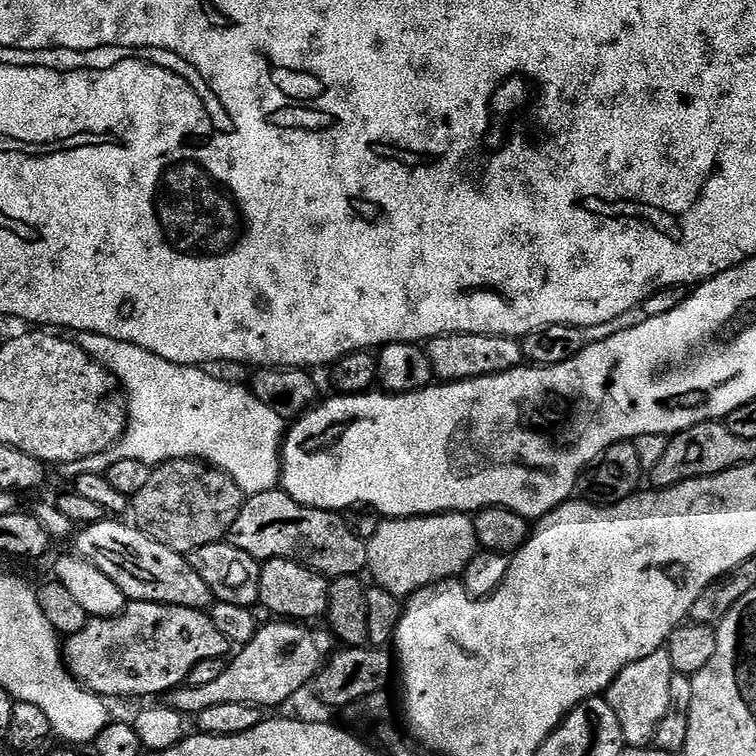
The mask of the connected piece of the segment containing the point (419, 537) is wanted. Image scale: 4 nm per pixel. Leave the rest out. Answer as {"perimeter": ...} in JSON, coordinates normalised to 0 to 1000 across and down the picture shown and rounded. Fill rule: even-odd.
{"perimeter":[[[586,677],[582,683],[540,683],[534,688],[509,687],[500,706],[489,712],[485,755],[499,774],[516,786],[538,791],[554,778],[582,767],[607,763],[632,728],[624,683],[612,677]]]}

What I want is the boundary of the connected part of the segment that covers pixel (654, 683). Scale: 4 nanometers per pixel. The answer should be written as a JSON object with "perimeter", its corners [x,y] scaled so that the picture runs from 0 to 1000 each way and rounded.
{"perimeter":[[[874,860],[828,881],[804,909],[802,925],[807,939],[817,944],[817,960],[823,960],[829,988],[851,989],[866,980],[870,960],[876,950],[881,950],[881,939],[886,939],[886,897],[890,893],[886,865]]]}

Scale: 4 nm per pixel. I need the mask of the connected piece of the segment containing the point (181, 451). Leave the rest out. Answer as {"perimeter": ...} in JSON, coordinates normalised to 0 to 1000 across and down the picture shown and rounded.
{"perimeter":[[[107,439],[103,454],[108,464],[126,476],[159,507],[169,526],[169,561],[164,575],[155,587],[138,598],[132,604],[120,603],[108,611],[110,623],[124,624],[134,619],[142,622],[161,606],[177,606],[177,611],[193,611],[198,616],[217,614],[222,608],[243,607],[274,610],[275,598],[286,593],[286,582],[298,577],[307,582],[307,619],[300,620],[302,630],[327,653],[347,653],[361,649],[372,639],[370,599],[378,575],[378,557],[368,549],[352,532],[341,532],[341,526],[327,512],[306,508],[302,503],[290,503],[279,497],[279,491],[265,484],[231,481],[220,479],[220,474],[209,474],[198,463],[188,458],[177,458],[172,452],[161,452],[151,447],[140,447],[135,442]]]}

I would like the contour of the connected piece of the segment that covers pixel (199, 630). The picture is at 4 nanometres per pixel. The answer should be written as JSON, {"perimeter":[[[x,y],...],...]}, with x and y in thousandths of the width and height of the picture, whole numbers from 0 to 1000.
{"perimeter":[[[192,794],[165,798],[153,815],[118,819],[103,839],[83,848],[85,876],[95,896],[128,921],[212,921],[239,909],[247,901],[251,886],[272,870],[296,870],[303,866],[304,849],[283,828],[279,813],[263,804],[242,804],[229,799],[205,799]]]}

